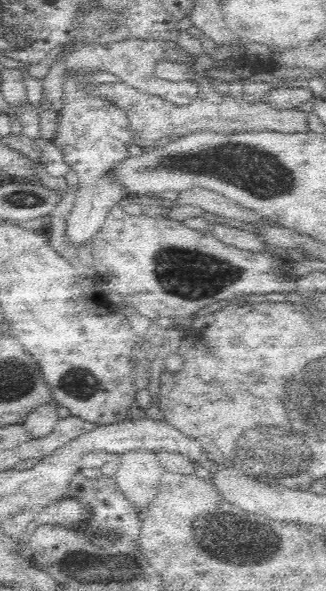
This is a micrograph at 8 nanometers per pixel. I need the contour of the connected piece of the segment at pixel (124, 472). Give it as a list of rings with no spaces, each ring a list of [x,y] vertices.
[[[127,451],[122,454],[122,463],[114,477],[116,487],[128,497],[138,513],[142,513],[142,509],[154,501],[164,471],[153,451]]]

